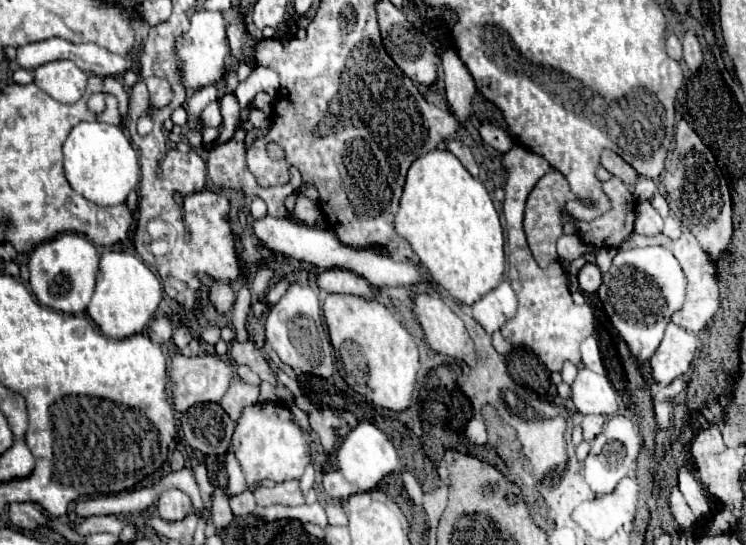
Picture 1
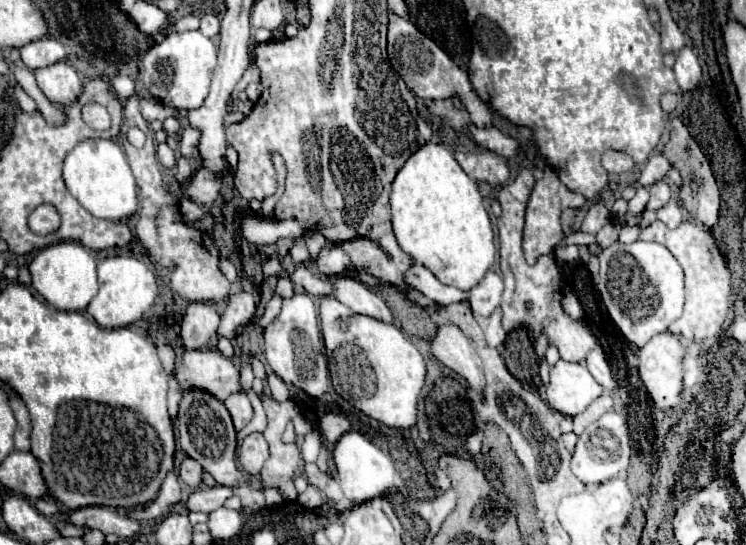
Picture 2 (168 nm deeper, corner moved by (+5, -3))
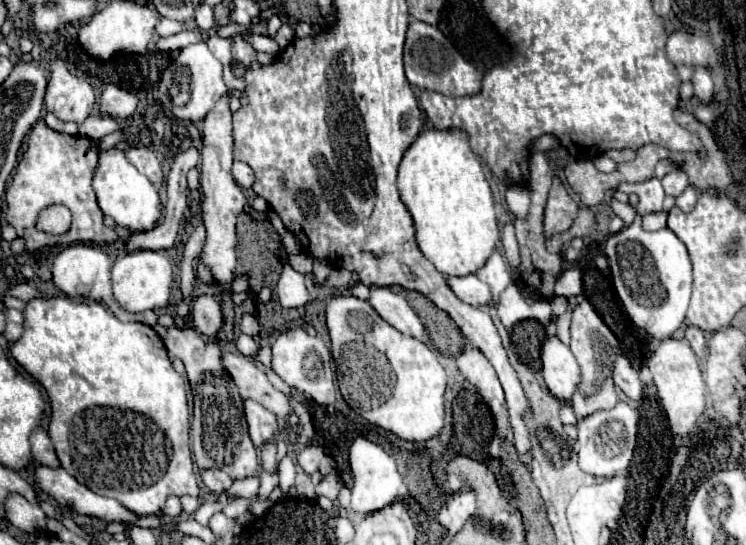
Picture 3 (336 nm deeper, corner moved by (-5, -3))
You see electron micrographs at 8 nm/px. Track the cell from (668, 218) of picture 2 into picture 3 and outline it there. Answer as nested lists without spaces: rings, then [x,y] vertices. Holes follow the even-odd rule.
[[[688,186],[688,188],[676,198],[676,206],[678,206],[680,210],[684,210],[684,212],[690,212],[690,210],[696,206],[696,198],[698,198],[696,188]]]

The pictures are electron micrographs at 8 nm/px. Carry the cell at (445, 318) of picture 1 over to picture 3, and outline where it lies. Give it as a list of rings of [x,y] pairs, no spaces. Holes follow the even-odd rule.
[[[466,344],[462,354],[456,356],[456,364],[464,378],[478,388],[482,394],[484,402],[490,406],[494,416],[500,416],[502,430],[508,424],[508,410],[506,410],[506,400],[504,400],[504,390],[500,386],[500,380],[492,368],[492,364],[484,358],[480,350],[476,350],[472,344]],[[506,416],[506,418],[504,418]]]

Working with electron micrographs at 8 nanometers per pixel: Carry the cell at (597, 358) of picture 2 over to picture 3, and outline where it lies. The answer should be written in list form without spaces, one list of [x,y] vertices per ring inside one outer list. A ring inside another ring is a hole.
[[[618,356],[616,358],[616,366],[614,366],[614,384],[632,400],[640,400],[642,398],[642,382],[638,378],[638,372],[632,368],[632,364],[628,362],[628,358]]]

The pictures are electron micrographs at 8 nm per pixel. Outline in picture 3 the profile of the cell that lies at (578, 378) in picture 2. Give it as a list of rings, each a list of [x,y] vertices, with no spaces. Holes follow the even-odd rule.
[[[550,336],[542,342],[542,374],[548,390],[568,402],[572,398],[572,390],[580,384],[580,368],[576,366],[576,358],[570,348],[560,342],[558,336]]]

